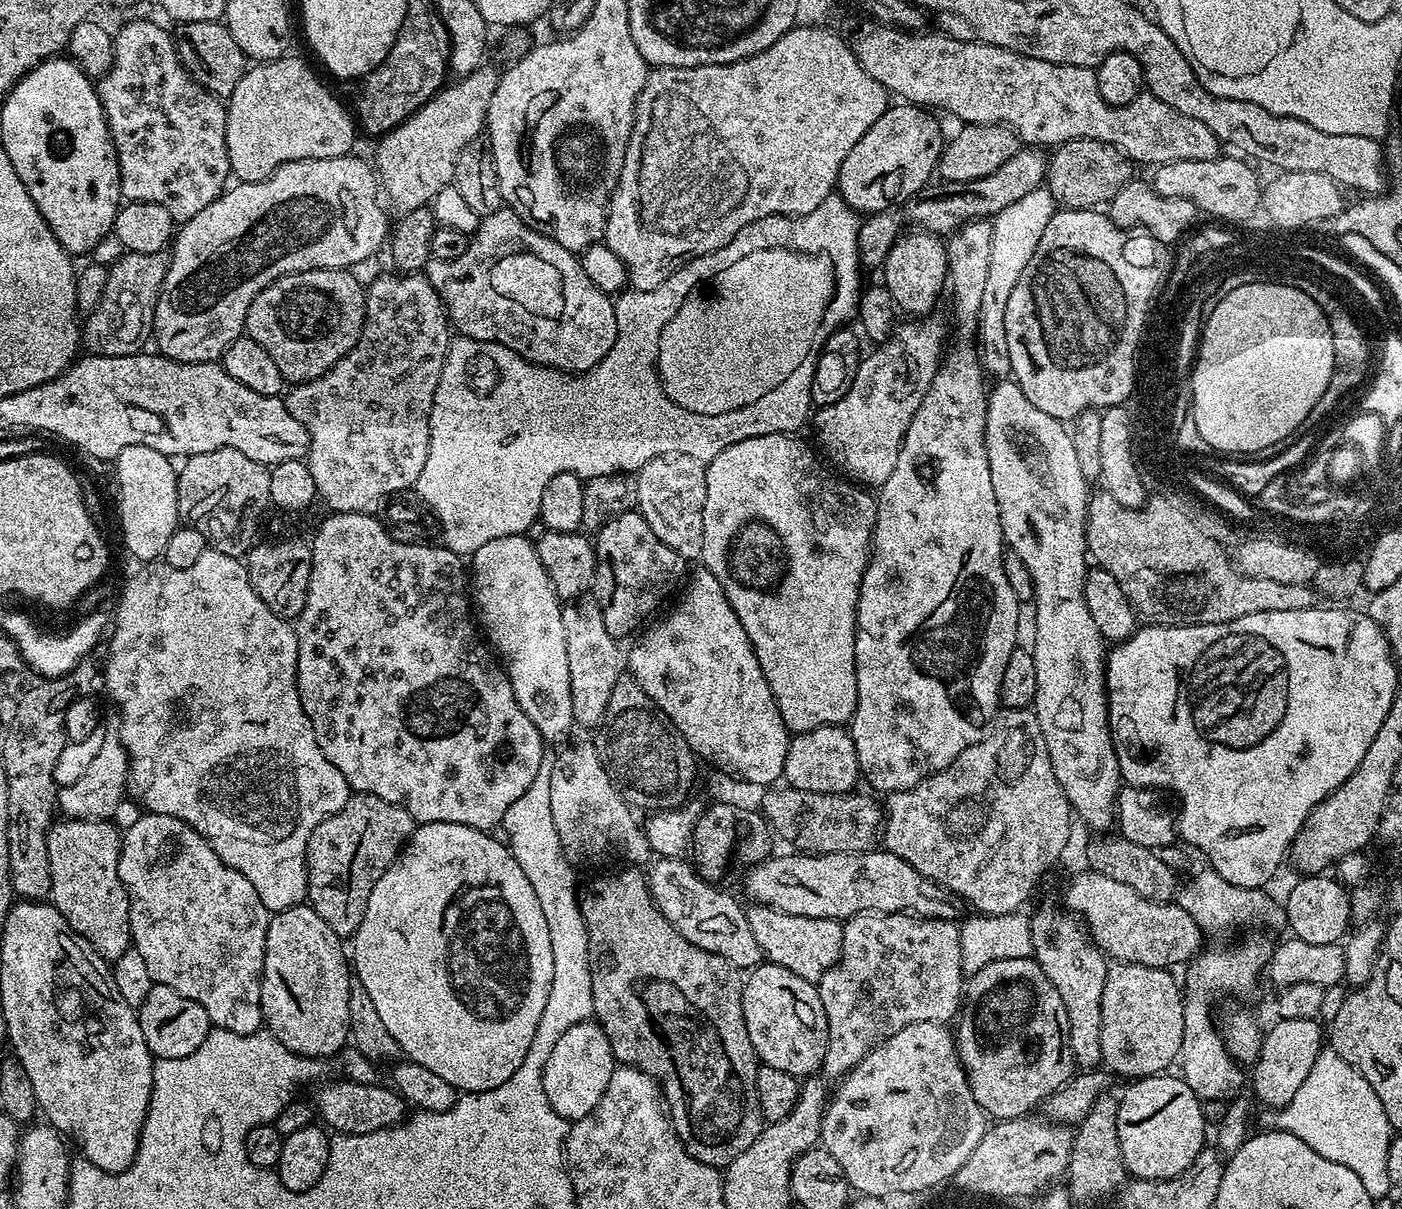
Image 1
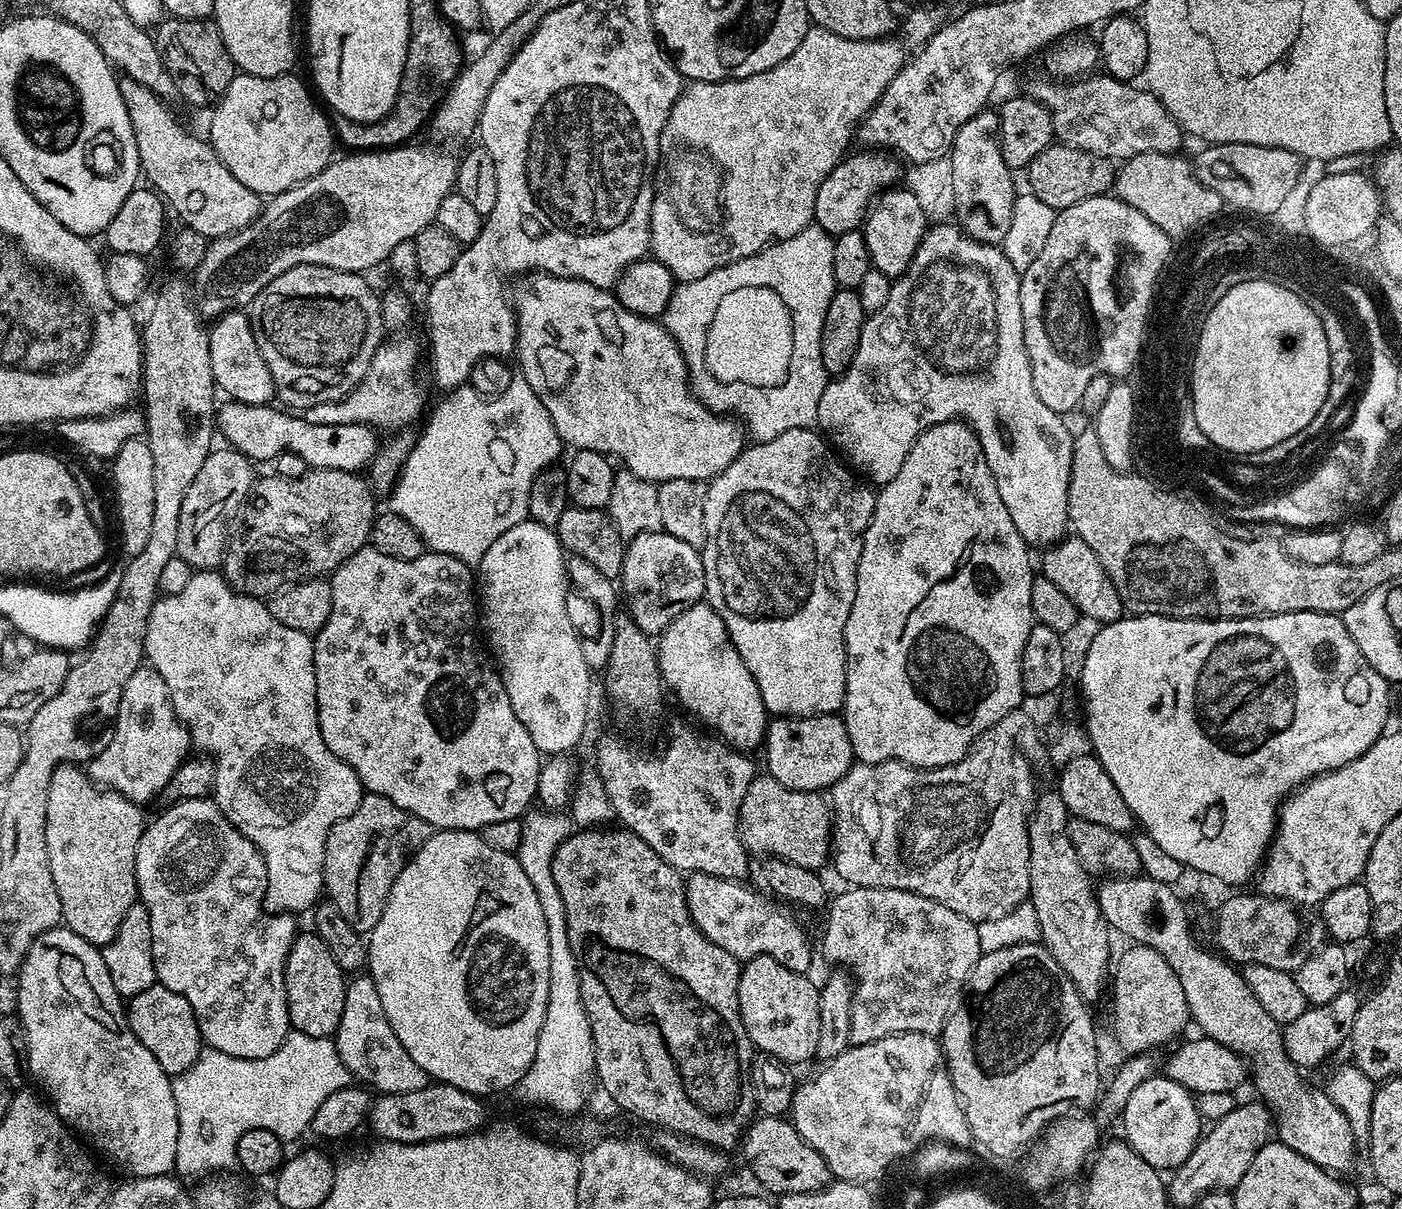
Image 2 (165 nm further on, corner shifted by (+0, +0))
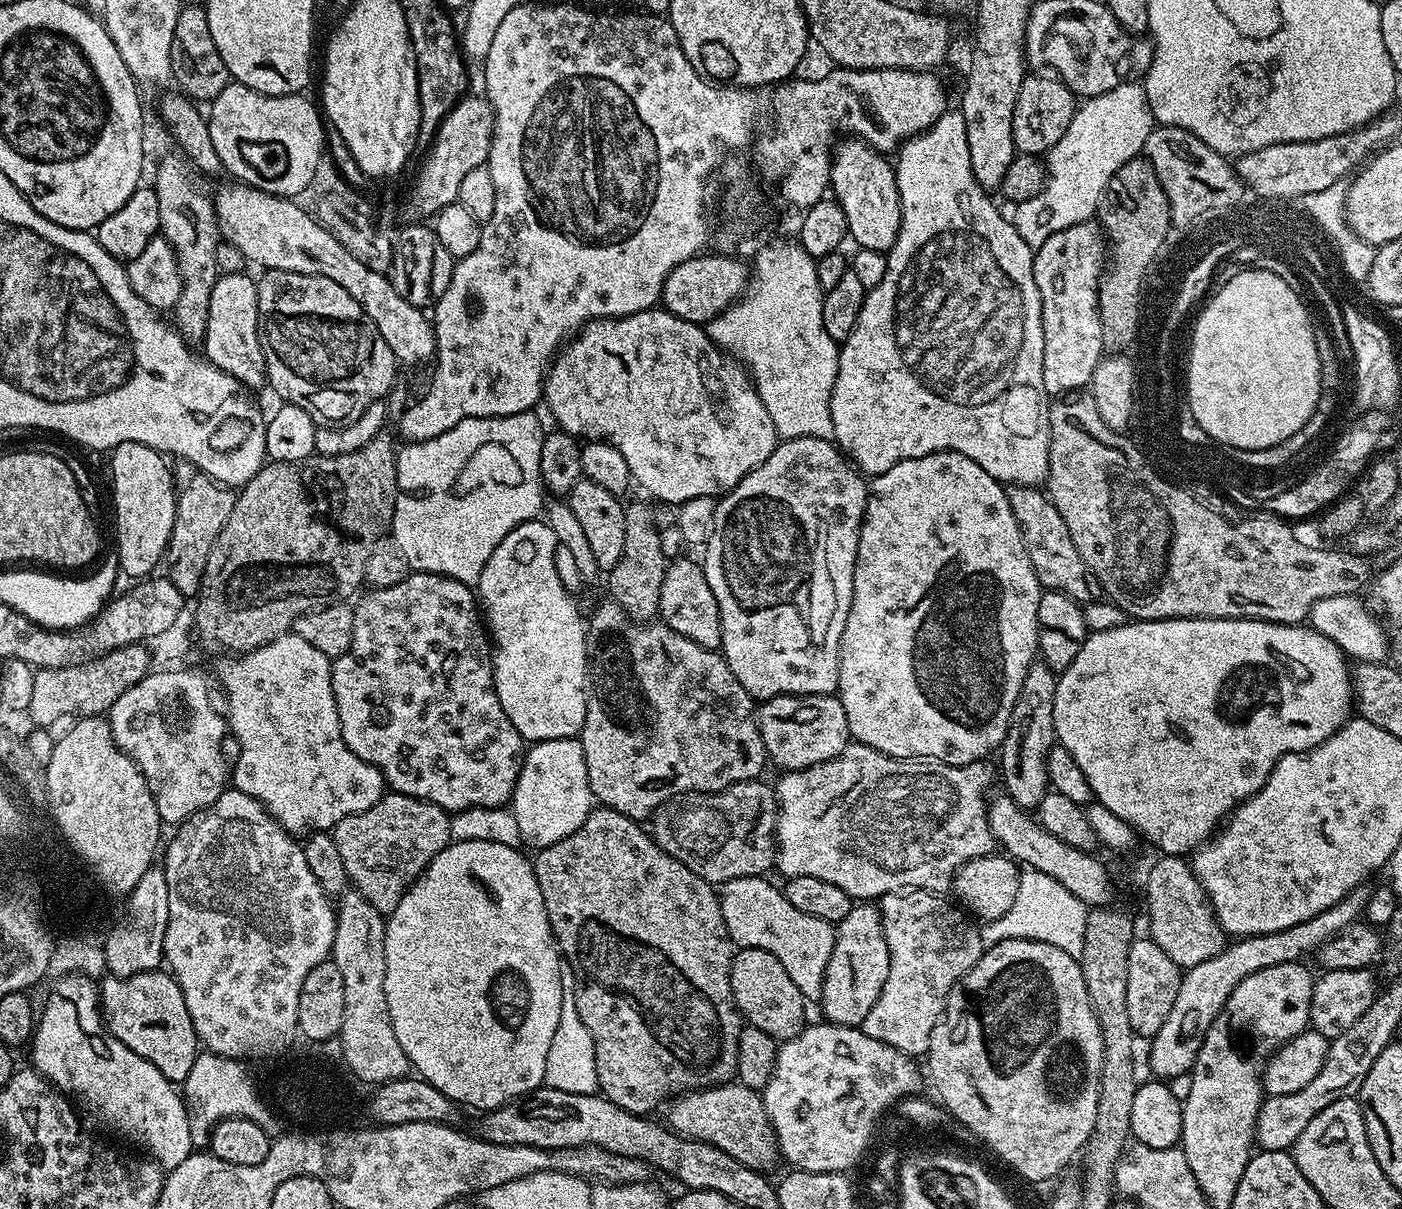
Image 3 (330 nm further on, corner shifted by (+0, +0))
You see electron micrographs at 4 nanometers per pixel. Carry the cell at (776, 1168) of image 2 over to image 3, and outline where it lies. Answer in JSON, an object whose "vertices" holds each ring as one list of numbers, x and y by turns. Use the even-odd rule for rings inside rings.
{"vertices":[[729,1082,697,1088,675,1097,667,1108,666,1124,672,1131,690,1140,706,1142,730,1154,730,1158,738,1158,742,1166,767,1173,781,1159,776,1131,764,1109,764,1097,744,1084]]}

